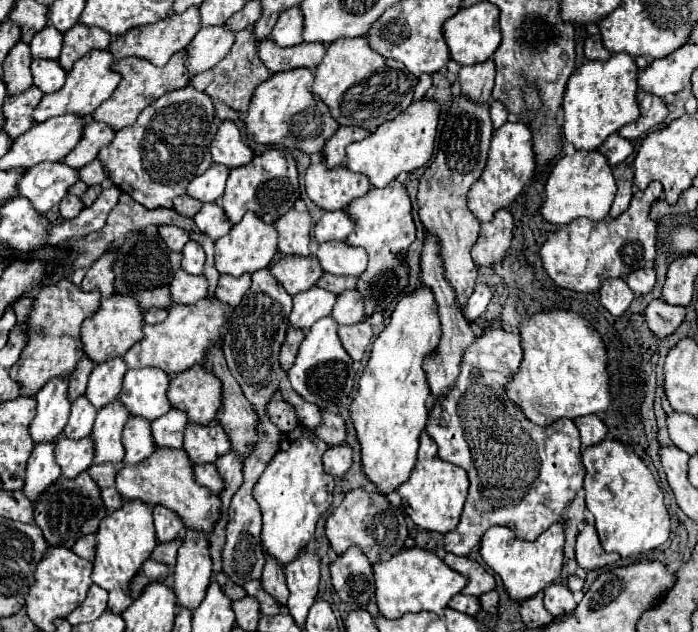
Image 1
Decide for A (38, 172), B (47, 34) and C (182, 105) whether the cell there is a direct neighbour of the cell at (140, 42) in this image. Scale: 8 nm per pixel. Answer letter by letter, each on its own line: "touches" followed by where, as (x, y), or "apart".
A: apart
B: apart
C: apart

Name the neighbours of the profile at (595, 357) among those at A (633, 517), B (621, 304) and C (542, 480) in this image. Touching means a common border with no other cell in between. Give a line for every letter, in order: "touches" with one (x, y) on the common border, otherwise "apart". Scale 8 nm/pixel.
A: touches (594, 444)
B: apart
C: touches (524, 414)

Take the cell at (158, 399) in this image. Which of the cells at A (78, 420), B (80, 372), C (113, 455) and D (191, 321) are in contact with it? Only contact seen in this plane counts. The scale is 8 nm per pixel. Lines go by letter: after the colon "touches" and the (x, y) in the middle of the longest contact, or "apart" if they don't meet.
A: apart
B: apart
C: touches (125, 405)
D: touches (152, 366)

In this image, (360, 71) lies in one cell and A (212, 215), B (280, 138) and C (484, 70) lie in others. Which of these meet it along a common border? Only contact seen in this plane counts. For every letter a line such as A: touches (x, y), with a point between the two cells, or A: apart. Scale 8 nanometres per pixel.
A: apart
B: touches (322, 100)
C: apart

